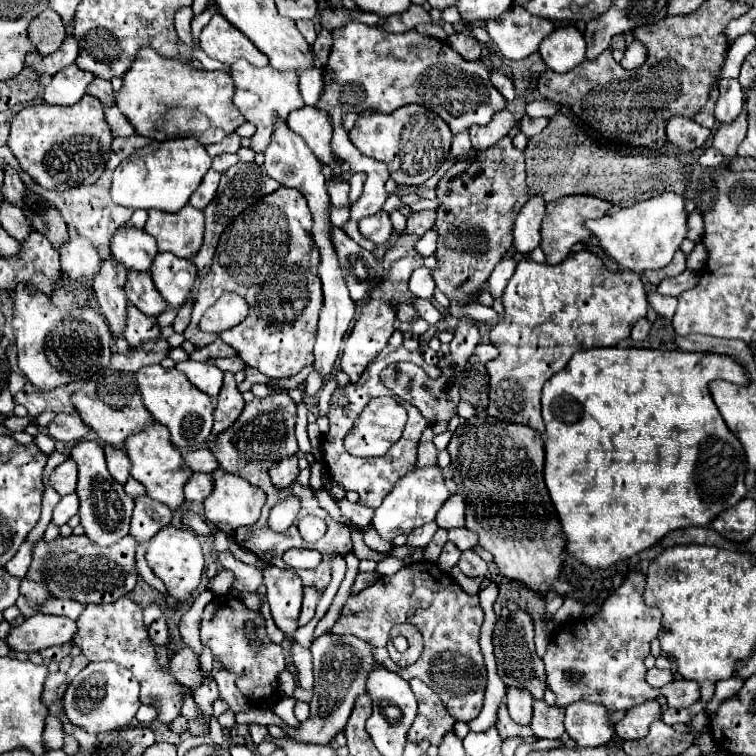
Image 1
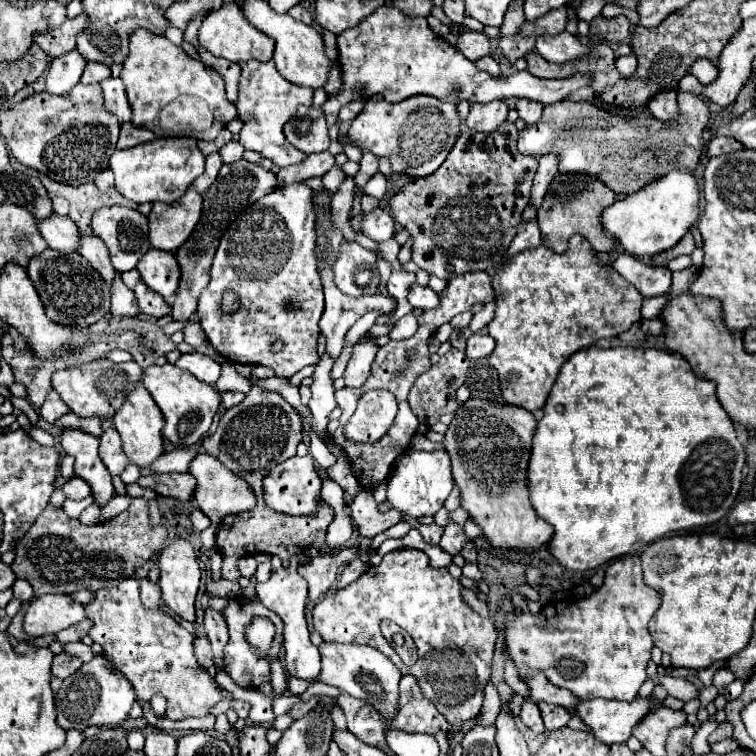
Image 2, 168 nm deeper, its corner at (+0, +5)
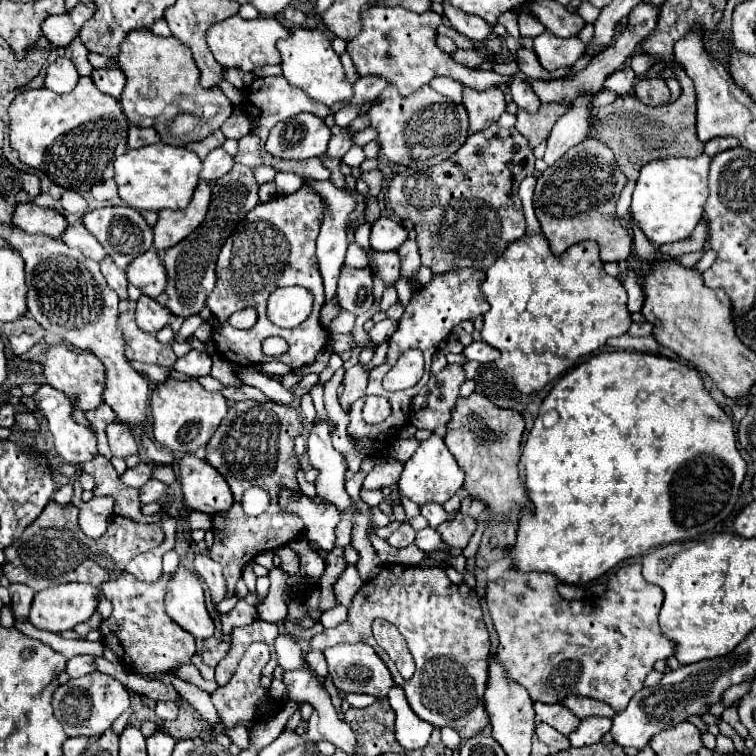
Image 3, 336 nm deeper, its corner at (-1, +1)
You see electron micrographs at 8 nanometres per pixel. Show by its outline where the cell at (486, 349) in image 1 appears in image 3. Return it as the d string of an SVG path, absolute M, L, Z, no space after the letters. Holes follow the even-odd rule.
M474 341L468 347L464 347L464 355L468 359L474 359L478 363L490 363L494 359L500 357L500 353L496 349L492 349L492 345L488 345L486 341Z

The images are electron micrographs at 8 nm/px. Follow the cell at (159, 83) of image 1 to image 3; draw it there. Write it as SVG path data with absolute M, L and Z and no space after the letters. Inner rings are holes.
M136 29L128 33L128 37L120 45L118 67L126 75L126 87L122 91L122 111L128 121L138 127L154 127L162 135L162 141L168 145L188 145L190 141L200 141L220 129L230 113L232 103L222 93L220 87L204 89L200 87L200 69L192 59L192 53L186 45L176 41L174 37L158 37L148 29ZM178 113L200 115L202 121L192 135L172 137L166 127Z

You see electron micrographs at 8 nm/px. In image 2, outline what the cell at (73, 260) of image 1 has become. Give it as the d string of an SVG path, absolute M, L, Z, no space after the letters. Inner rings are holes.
M53 213L51 217L37 221L39 233L51 249L61 251L61 253L79 251L79 229L69 219L71 217L61 217L61 215Z

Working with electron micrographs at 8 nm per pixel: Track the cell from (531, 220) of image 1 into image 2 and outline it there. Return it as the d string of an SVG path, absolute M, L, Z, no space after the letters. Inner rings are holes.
M547 153L539 159L539 169L535 173L533 189L531 189L531 203L535 207L539 207L539 201L543 201L543 193L547 193L551 179L557 175L557 163L559 159L555 153Z

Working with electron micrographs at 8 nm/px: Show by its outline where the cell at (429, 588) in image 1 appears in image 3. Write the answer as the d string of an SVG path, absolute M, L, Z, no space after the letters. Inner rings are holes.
M384 565L376 579L366 581L354 595L348 607L348 619L312 637L310 647L324 651L338 643L368 643L382 657L382 647L378 647L372 635L374 619L386 619L396 625L414 655L416 673L410 679L400 679L400 673L392 671L394 683L406 691L412 711L434 727L452 727L462 739L478 735L488 725L484 691L488 683L490 639L478 597L470 587L454 587L440 567Z

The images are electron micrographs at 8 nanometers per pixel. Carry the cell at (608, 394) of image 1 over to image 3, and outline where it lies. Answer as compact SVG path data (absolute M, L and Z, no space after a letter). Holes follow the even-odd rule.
M606 351L606 353L592 355L588 361L568 371L554 385L554 389L550 391L550 395L544 399L540 407L539 417L532 431L528 433L518 469L520 477L524 480L524 487L528 490L528 497L534 505L534 513L522 515L518 537L516 537L516 549L514 547L508 549L508 555L514 561L514 567L520 571L550 571L560 579L560 583L582 585L604 575L608 569L612 569L624 559L642 557L654 547L676 543L676 541L690 541L710 533L720 521L724 521L734 511L740 485L746 475L746 461L742 459L736 447L732 419L712 399L710 391L704 387L702 375L694 367L688 367L680 361L656 354Z

